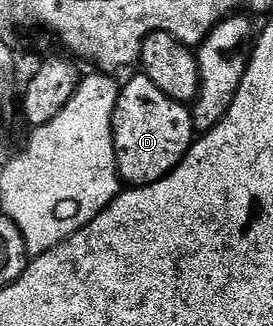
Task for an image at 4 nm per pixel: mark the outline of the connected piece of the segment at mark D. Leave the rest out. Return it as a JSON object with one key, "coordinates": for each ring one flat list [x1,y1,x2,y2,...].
{"coordinates":[[137,75,123,84,114,113,114,143,119,178,127,186,151,185,174,170,196,140,189,108,173,101,152,79]]}

